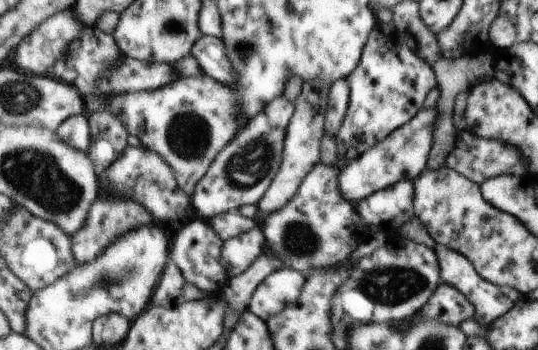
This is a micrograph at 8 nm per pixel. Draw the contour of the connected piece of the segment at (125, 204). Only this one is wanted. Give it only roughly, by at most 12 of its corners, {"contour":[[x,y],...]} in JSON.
{"contour":[[100,189],[86,225],[73,235],[80,266],[120,235],[152,223],[132,201]]}

